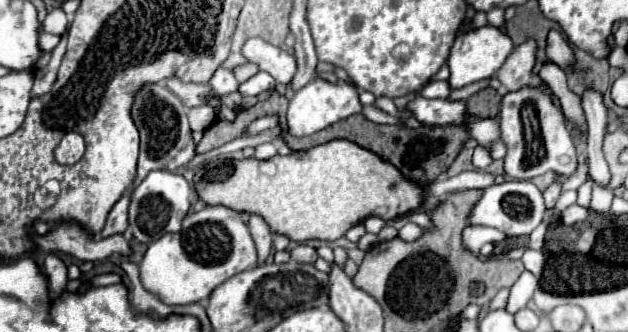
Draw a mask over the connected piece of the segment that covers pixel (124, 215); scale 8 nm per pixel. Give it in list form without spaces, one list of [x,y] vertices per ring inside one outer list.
[[[132,188],[128,190],[128,194],[124,194],[116,206],[110,210],[108,214],[108,220],[106,220],[106,226],[102,230],[102,236],[106,238],[108,234],[122,234],[126,228],[128,228],[128,196],[130,196]]]

